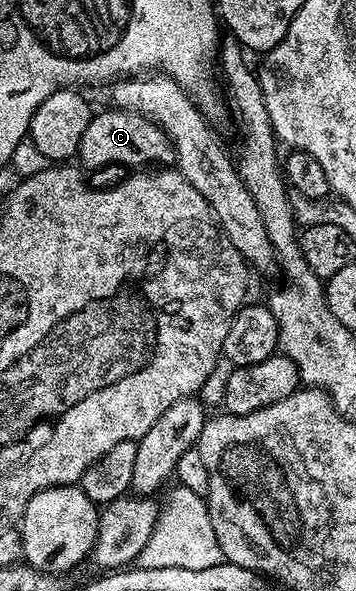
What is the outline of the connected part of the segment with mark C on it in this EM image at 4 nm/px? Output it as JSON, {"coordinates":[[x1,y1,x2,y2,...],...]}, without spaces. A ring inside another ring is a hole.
{"coordinates":[[121,109,109,110,102,111,99,115,97,112,91,118,88,129,84,129,84,137,80,137,76,159,83,168,110,167,113,163,119,163,122,167,134,167,130,169,146,169,149,168,146,167,149,163,158,163,154,165,170,165,174,163,174,146,170,138,162,132,161,127,157,127,152,120,146,119,143,115,138,115,134,111,123,111]]}

